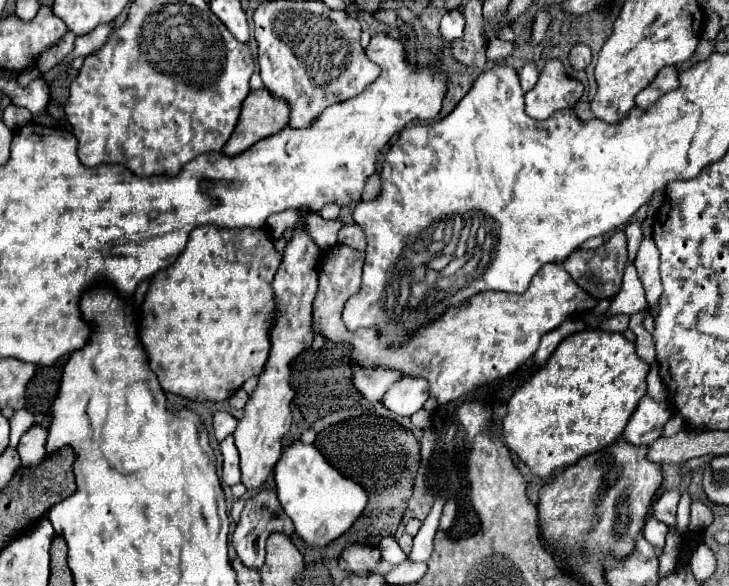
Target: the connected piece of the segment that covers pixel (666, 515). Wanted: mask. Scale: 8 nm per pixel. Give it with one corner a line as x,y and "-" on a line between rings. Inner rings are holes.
672,490
672,492
664,492
654,504
652,504
652,518
674,526
676,524
676,506
680,500
680,492

